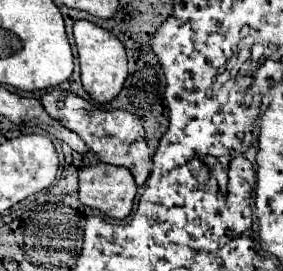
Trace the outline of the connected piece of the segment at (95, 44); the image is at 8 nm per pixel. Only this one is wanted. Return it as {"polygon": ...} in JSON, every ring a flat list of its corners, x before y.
{"polygon":[[77,20,73,26,73,38,81,64,81,82,85,92,99,104,109,104,123,88,127,78,127,56,123,44,109,32,93,22]]}

